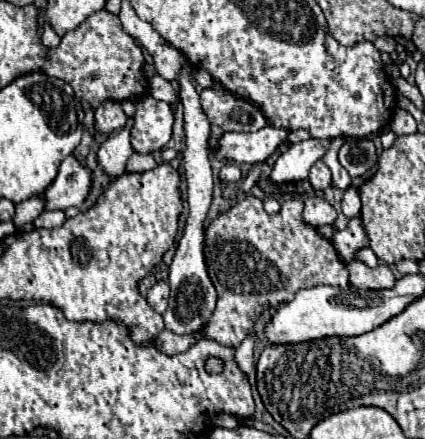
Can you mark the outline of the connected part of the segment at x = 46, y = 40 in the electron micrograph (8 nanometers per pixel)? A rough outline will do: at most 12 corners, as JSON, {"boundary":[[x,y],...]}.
{"boundary":[[50,23],[44,25],[42,43],[48,49],[60,43]]}

